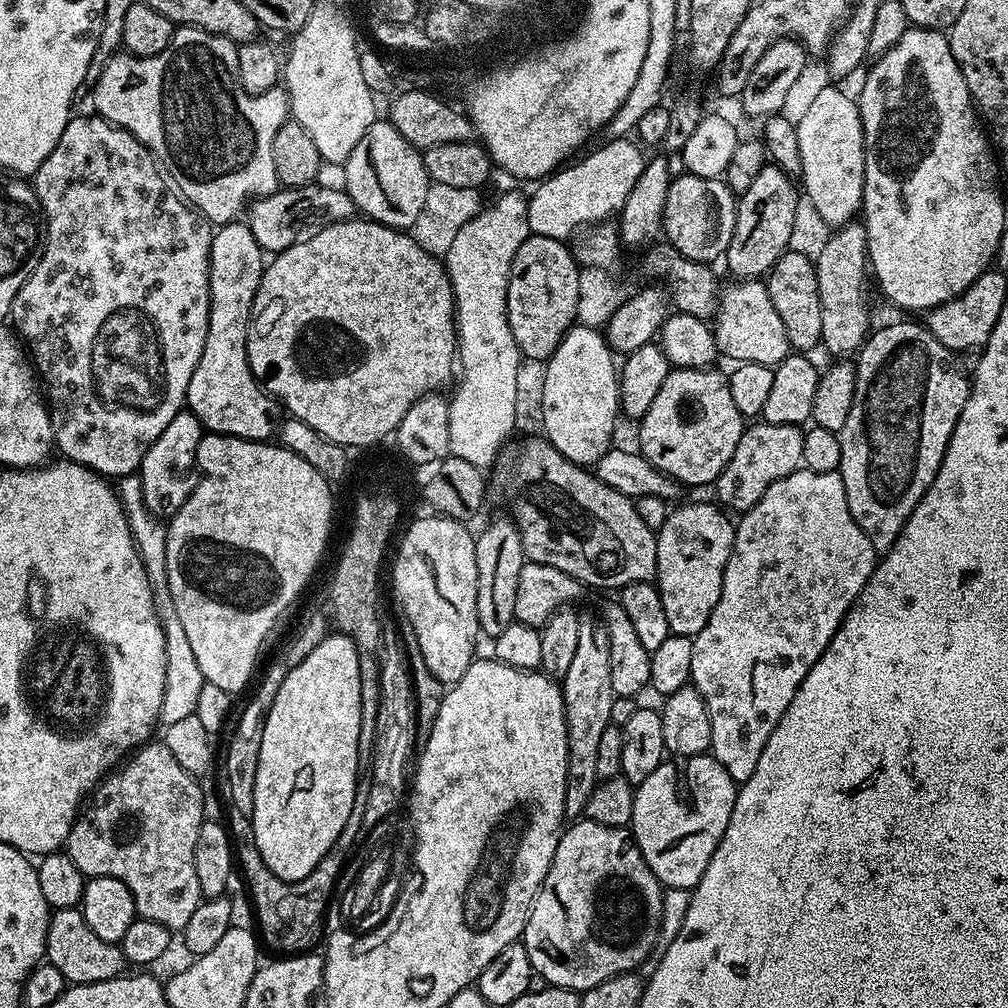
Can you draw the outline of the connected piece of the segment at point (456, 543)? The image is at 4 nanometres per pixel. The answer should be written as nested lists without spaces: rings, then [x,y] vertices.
[[[427,514],[416,520],[408,528],[396,565],[392,568],[392,580],[396,583],[396,596],[400,599],[403,619],[408,621],[426,660],[426,670],[434,674],[445,686],[456,684],[462,674],[471,666],[476,652],[476,636],[481,635],[480,623],[476,617],[476,591],[478,590],[478,562],[476,561],[476,541],[473,533],[468,533],[469,525],[448,516]]]

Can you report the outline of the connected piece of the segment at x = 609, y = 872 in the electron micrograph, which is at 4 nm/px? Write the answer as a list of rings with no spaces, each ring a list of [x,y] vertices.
[[[580,818],[560,833],[550,870],[532,899],[522,943],[533,973],[541,981],[554,988],[570,988],[583,994],[615,975],[635,973],[651,954],[656,935],[662,932],[663,919],[664,888],[636,849],[631,831]]]

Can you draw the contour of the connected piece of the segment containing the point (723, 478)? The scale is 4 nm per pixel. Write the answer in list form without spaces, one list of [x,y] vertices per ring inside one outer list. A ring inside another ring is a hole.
[[[749,423],[742,438],[738,438],[738,446],[734,446],[730,462],[726,462],[722,474],[714,481],[714,489],[720,495],[719,503],[736,514],[749,512],[778,478],[786,478],[803,465],[803,441],[804,432],[797,425]]]

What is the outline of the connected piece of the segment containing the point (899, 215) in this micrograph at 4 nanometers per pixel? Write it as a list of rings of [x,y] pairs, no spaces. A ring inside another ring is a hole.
[[[910,26],[890,50],[875,57],[872,69],[860,88],[858,103],[862,130],[864,131],[864,202],[862,205],[862,223],[868,235],[868,262],[871,275],[880,283],[884,296],[892,304],[905,308],[908,312],[927,313],[933,308],[950,302],[955,296],[961,296],[983,272],[993,267],[998,250],[998,242],[1002,238],[1002,230],[1006,226],[1004,220],[1004,196],[1000,193],[1002,173],[998,167],[997,157],[990,147],[989,137],[978,119],[975,104],[965,69],[960,67],[954,44],[947,40],[943,31],[934,28],[917,28]]]

